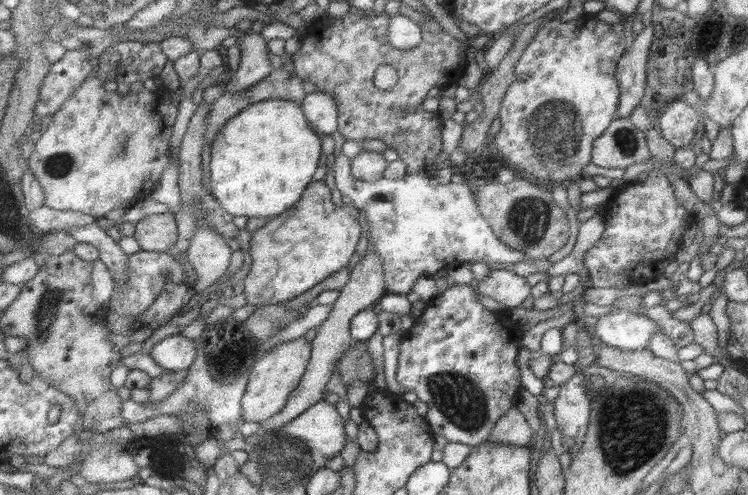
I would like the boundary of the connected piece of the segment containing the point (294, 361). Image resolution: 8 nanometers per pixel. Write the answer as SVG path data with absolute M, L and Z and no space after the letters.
M308 336L278 344L272 350L266 350L266 356L254 365L250 374L250 381L243 398L243 418L247 422L262 423L273 416L280 415L286 408L290 395L301 385L302 379L309 372L309 365L313 360L314 344Z

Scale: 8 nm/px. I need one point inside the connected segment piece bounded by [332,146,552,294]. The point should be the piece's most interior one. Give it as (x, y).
(419, 225)

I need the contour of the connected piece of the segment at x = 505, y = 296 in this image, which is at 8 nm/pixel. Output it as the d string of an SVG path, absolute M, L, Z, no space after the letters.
M496 269L478 282L478 292L490 296L505 308L518 308L528 296L531 296L531 286L526 277L519 276L514 271Z

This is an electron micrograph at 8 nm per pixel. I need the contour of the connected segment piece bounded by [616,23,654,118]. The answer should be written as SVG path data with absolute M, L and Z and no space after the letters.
M647 23L642 32L629 40L628 48L616 65L616 80L621 96L618 118L628 118L640 105L647 88L647 70L650 46L654 40L654 27Z

